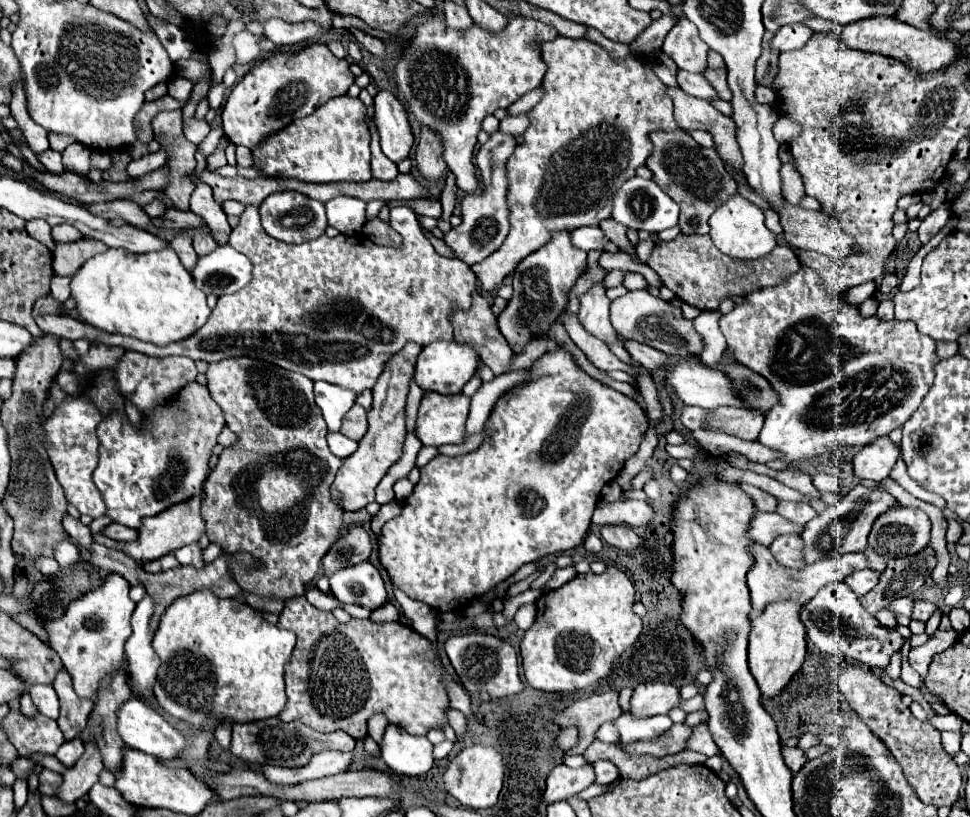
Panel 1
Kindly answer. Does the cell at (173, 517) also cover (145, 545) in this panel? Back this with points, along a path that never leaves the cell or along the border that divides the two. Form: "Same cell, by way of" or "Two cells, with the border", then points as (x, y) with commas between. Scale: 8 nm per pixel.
Same cell, by way of (158, 533)

